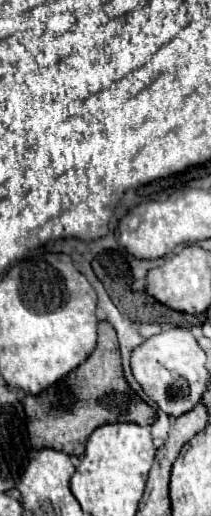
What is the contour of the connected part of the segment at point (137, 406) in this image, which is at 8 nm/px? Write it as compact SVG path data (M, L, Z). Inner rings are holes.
M109 321L99 323L99 339L95 351L77 367L73 369L67 377L51 385L51 391L47 389L47 405L53 409L57 415L69 415L67 423L47 423L47 407L41 401L43 397L37 395L27 395L23 399L25 411L27 411L27 429L29 429L29 439L35 449L55 449L63 451L67 455L77 455L81 457L85 453L85 441L91 435L93 429L107 425L107 423L121 423L121 421L131 421L143 427L149 427L157 419L157 411L147 405L127 383L119 359L119 343L117 343L117 333Z

